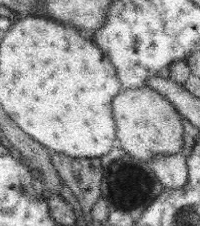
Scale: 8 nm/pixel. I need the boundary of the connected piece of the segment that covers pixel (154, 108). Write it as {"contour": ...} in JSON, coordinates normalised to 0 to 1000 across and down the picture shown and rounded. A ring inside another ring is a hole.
{"contour":[[[735,385],[615,389],[560,434],[565,522],[585,562],[600,650],[695,712],[755,717],[785,686],[870,686],[915,659],[910,513],[885,482],[780,398]]]}

